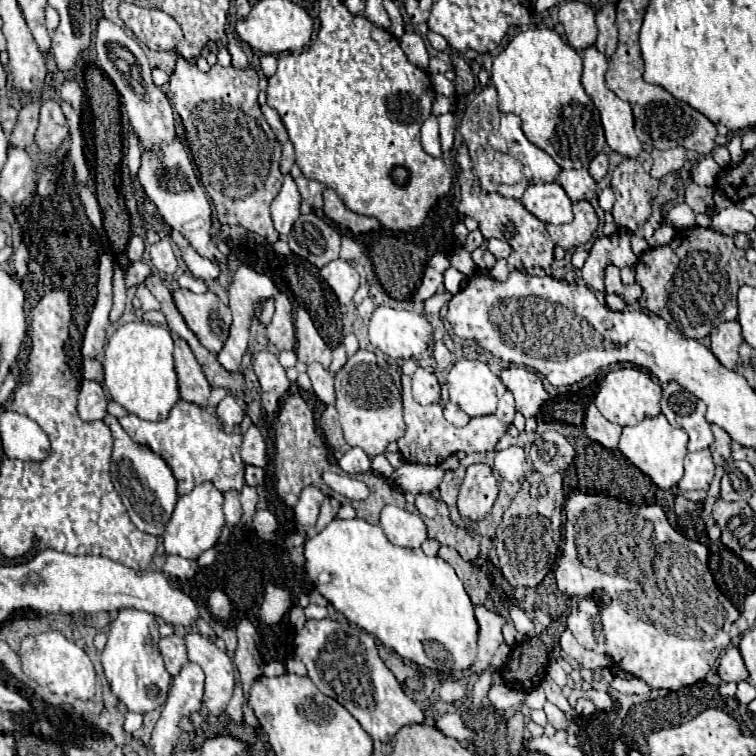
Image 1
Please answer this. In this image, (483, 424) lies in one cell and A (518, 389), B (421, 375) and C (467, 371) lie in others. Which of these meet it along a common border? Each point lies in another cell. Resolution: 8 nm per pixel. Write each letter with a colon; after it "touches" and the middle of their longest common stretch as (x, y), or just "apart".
A: apart
B: touches (416, 400)
C: touches (483, 415)

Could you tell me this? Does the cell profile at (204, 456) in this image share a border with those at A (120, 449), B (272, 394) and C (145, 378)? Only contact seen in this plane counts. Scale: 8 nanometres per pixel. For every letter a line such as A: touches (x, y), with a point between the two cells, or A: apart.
A: touches (151, 450)
B: apart
C: touches (156, 420)

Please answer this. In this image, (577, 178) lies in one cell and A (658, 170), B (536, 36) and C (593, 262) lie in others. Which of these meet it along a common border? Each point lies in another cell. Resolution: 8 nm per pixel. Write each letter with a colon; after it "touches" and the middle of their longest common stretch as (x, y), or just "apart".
A: apart
B: touches (579, 166)
C: apart

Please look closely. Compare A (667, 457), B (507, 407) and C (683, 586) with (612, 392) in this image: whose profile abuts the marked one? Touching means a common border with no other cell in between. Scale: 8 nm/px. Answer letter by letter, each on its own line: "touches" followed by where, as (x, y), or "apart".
A: touches (641, 419)
B: apart
C: apart

